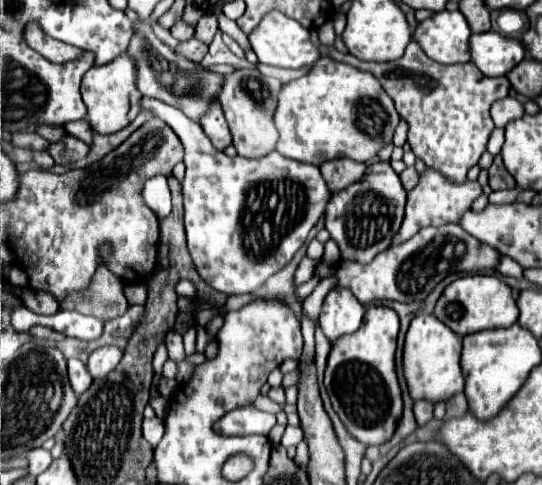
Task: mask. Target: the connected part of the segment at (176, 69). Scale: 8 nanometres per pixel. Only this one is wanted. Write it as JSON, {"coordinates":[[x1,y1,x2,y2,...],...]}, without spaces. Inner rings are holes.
{"coordinates":[[136,20,132,28,134,28,134,36,128,44,126,54,134,60,138,90,144,96,158,98,170,106,180,108,192,120,200,120,200,114,204,114,204,106,208,104,208,98,220,92,222,76,206,72,200,64,194,64,194,62,188,62,186,58,176,56,174,50,170,50,164,42,160,42,154,36,152,26,148,22]]}

